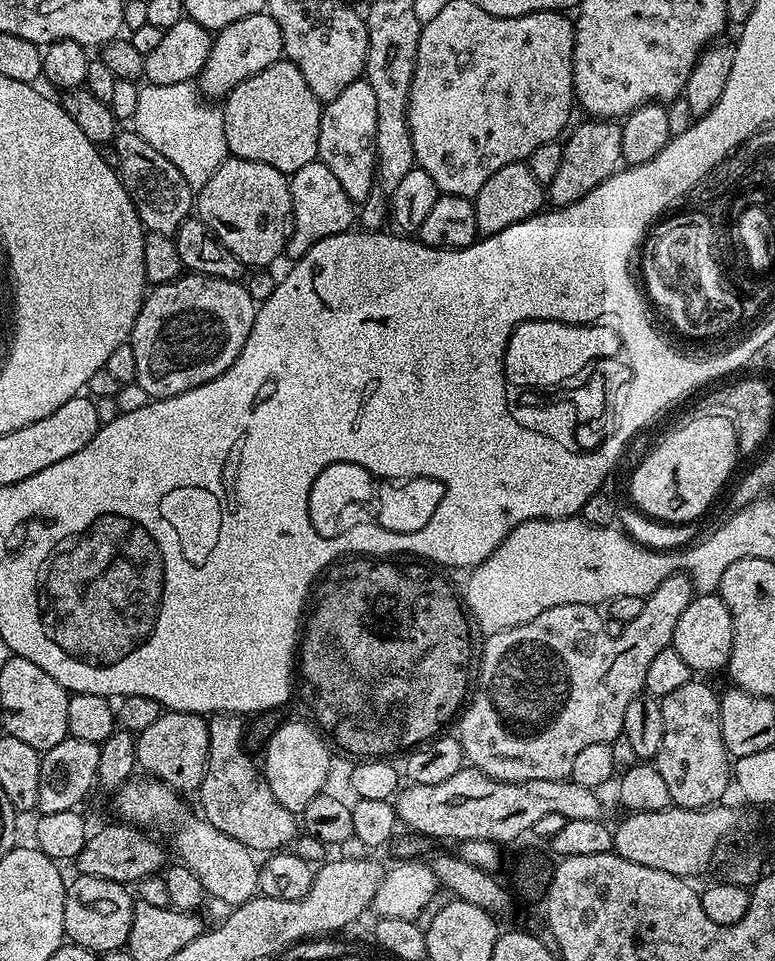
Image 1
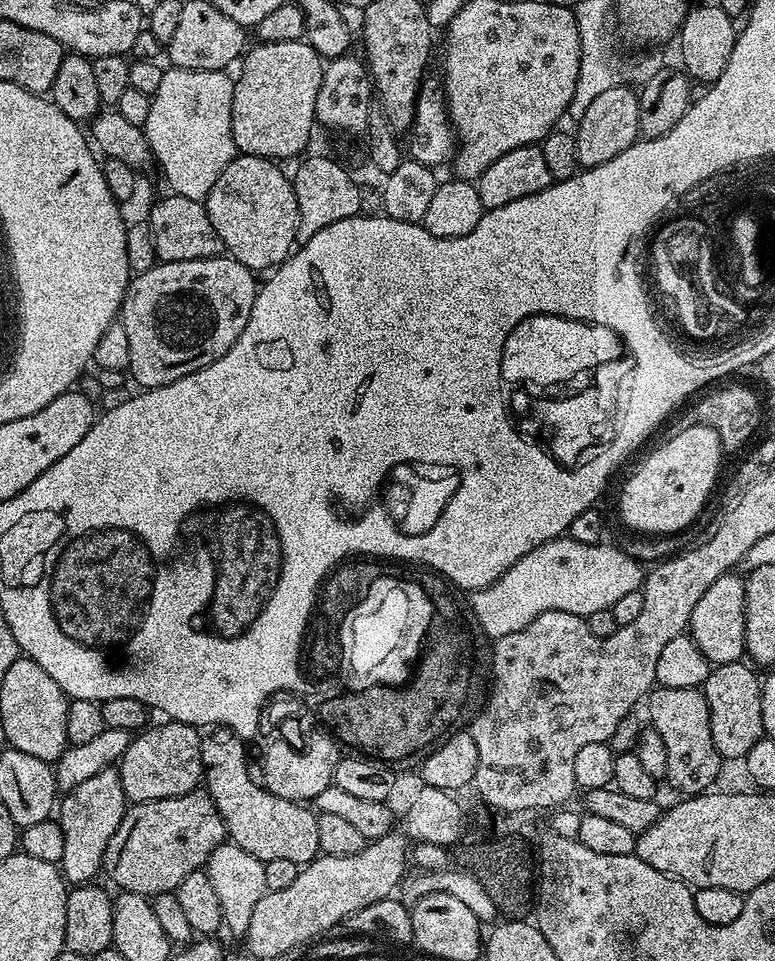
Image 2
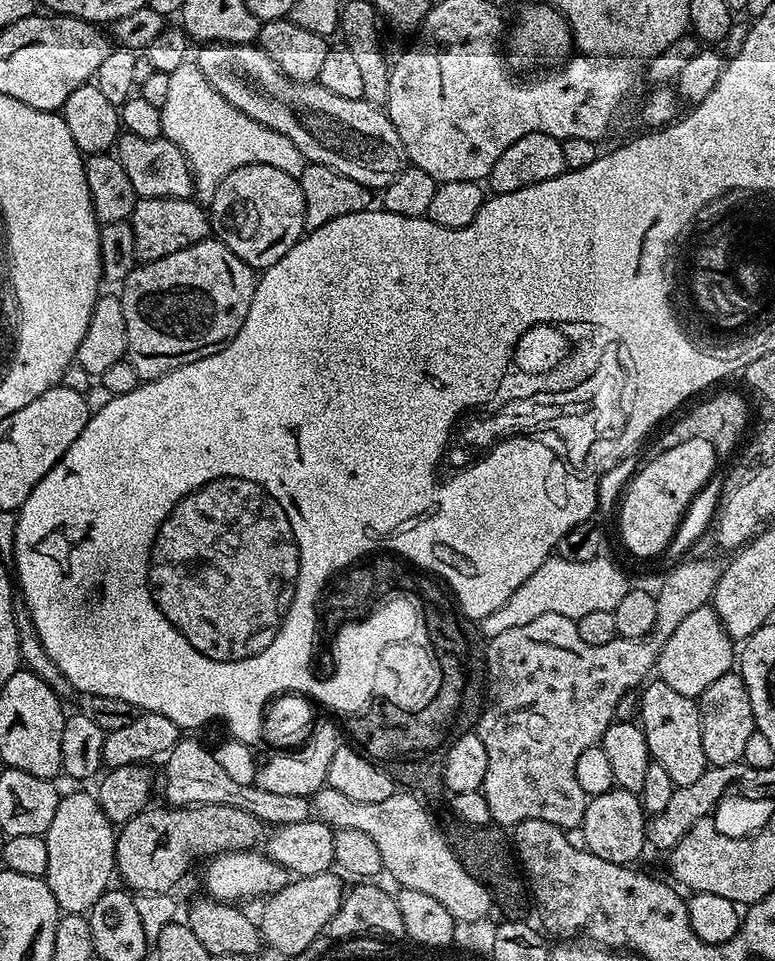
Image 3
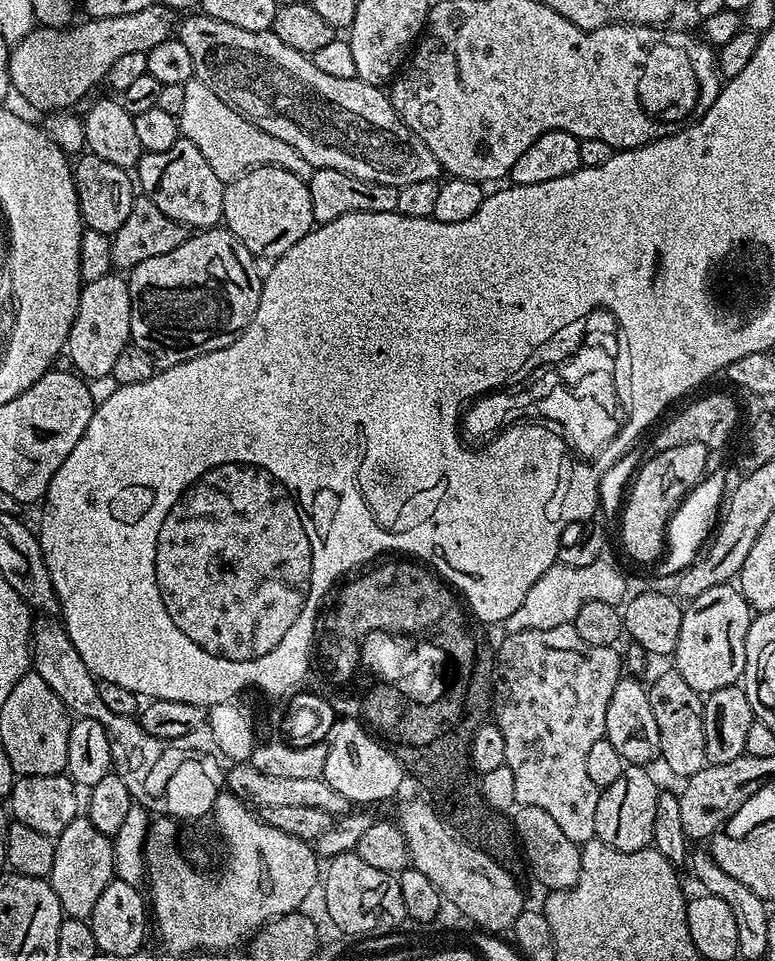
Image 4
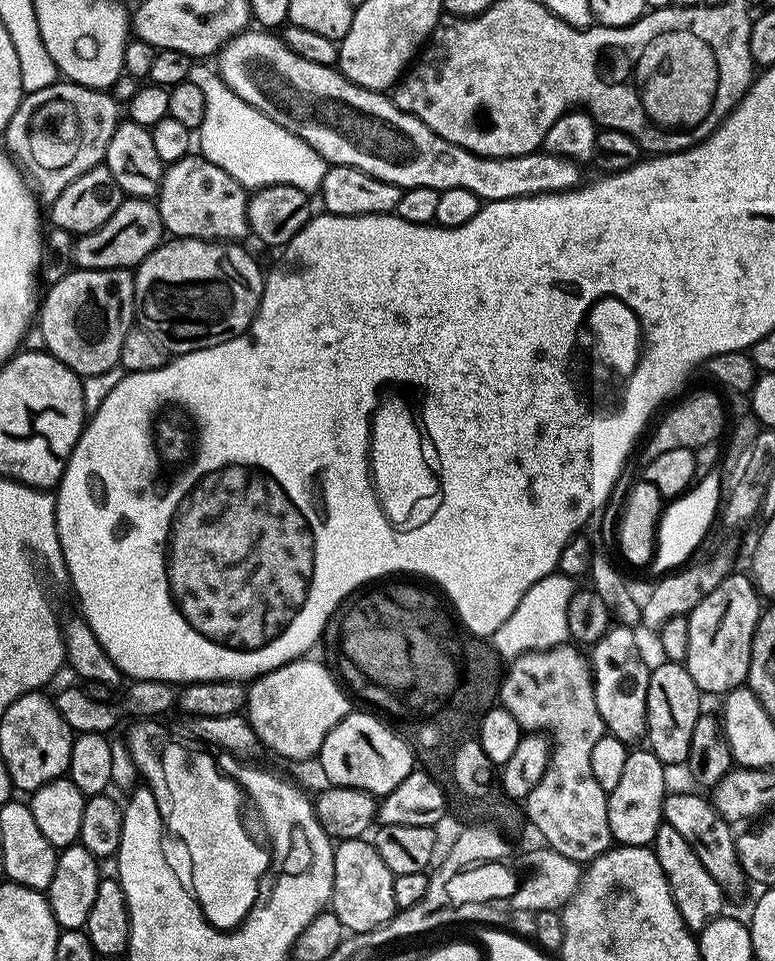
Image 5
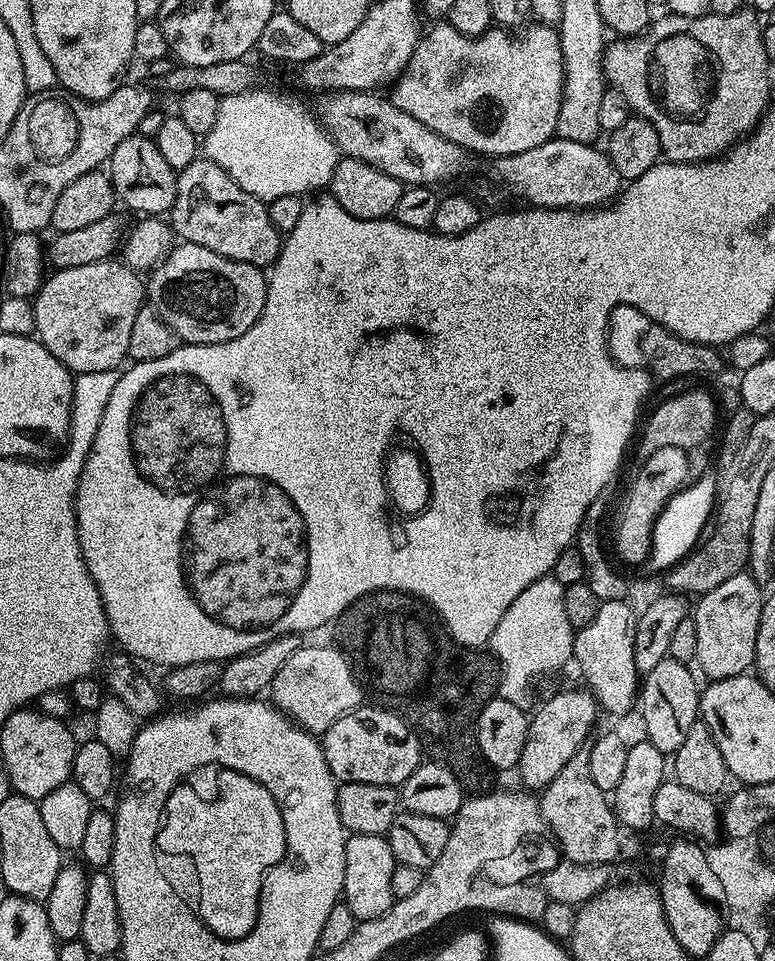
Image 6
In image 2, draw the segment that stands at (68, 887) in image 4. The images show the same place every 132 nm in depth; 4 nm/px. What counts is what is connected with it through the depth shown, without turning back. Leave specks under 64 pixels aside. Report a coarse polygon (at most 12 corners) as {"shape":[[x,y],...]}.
{"shape":[[119,767],[59,801],[59,867],[69,885],[97,879],[126,801]]}

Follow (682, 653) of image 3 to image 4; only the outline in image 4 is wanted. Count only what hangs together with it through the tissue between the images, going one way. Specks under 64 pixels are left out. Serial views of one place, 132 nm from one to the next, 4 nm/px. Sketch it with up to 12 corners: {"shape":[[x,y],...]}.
{"shape":[[735,583],[687,601],[674,653],[707,694],[743,677],[753,611]]}

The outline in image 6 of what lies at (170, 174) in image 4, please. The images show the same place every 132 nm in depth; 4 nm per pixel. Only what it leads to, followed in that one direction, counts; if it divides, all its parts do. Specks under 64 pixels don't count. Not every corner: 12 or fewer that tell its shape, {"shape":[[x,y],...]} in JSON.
{"shape":[[222,166],[179,169],[170,227],[261,270],[282,233]]}

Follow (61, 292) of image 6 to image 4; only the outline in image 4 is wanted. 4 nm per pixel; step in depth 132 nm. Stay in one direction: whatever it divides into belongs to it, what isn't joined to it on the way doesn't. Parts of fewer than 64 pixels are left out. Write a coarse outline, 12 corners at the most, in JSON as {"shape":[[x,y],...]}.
{"shape":[[123,275],[84,284],[66,355],[89,381],[132,339]]}

